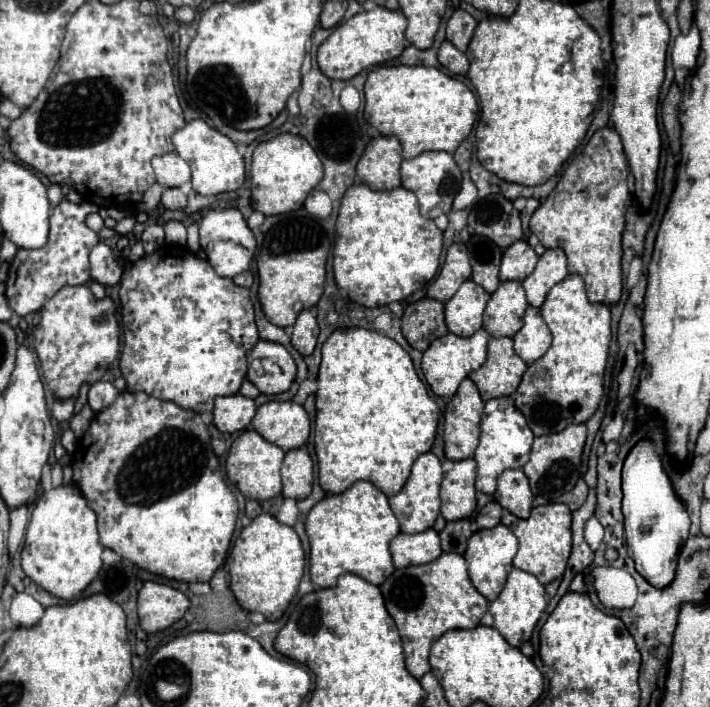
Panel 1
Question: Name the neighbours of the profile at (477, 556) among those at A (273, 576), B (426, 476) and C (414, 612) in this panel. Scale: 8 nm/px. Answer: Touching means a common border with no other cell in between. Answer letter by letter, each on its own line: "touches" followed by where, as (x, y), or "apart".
A: apart
B: apart
C: touches (471, 580)

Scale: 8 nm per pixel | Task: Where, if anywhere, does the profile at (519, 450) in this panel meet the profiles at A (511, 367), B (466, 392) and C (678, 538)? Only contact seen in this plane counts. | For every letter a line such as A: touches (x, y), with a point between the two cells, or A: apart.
A: touches (499, 397)
B: touches (479, 430)
C: apart

